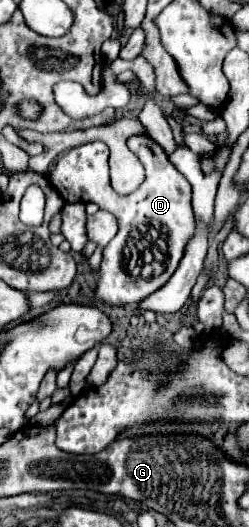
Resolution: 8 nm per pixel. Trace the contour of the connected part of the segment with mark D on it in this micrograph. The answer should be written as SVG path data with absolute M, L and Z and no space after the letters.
M132 135L128 139L130 151L146 169L144 183L130 195L118 195L110 185L108 147L100 141L70 149L58 159L56 169L50 171L50 183L68 203L96 203L118 219L118 235L104 247L98 269L94 297L110 307L136 307L150 293L158 291L176 271L184 247L194 235L194 215L190 203L190 183L168 161L164 149L146 135Z

